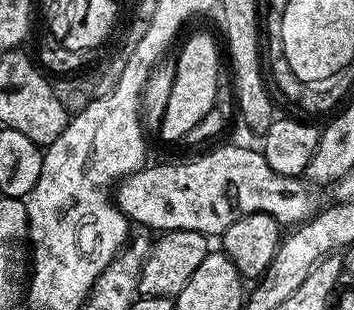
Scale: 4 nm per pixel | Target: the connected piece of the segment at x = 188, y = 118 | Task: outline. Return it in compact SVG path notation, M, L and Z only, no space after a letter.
M192 34L184 42L184 47L180 50L180 55L176 58L176 75L172 78L172 87L168 90L168 103L164 106L164 119L160 122L160 134L168 142L179 143L217 105L216 89L220 86L220 56L222 60L222 50L208 34Z

